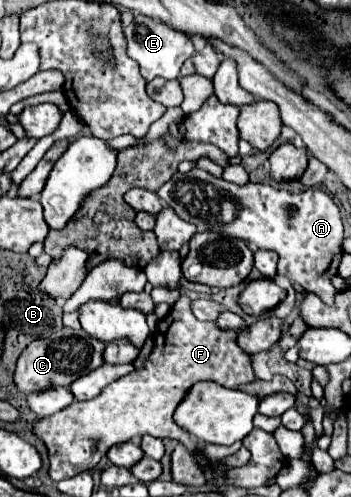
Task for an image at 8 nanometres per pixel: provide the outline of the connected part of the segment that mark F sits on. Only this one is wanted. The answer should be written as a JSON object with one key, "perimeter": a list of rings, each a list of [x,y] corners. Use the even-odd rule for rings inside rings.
{"perimeter":[[[180,297],[170,313],[158,323],[154,347],[144,367],[106,385],[98,397],[90,401],[72,401],[54,417],[34,423],[34,433],[46,443],[50,453],[50,477],[62,481],[92,469],[108,453],[112,445],[130,441],[134,435],[152,435],[158,439],[176,439],[190,453],[198,451],[194,437],[176,429],[172,413],[186,397],[188,389],[198,381],[214,381],[222,387],[238,387],[256,379],[252,357],[236,343],[236,331],[222,331],[214,323],[202,323],[190,313],[190,299]]]}

